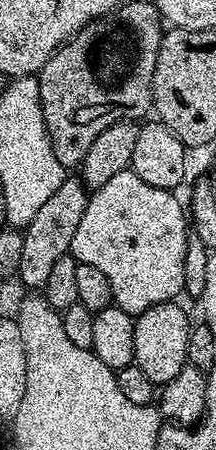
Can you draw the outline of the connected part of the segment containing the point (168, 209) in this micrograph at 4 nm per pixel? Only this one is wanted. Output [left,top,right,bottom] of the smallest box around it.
[70,168,188,315]

